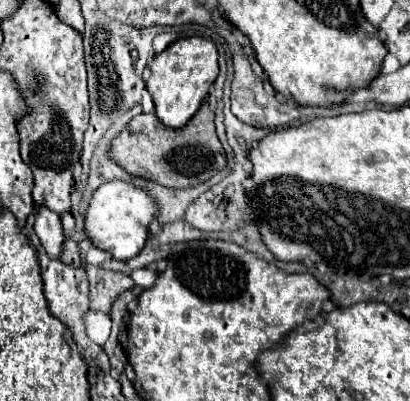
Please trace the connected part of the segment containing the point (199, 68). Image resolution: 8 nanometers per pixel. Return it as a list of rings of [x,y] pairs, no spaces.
[[[182,38],[172,42],[164,52],[156,54],[148,68],[152,76],[146,82],[146,88],[152,94],[156,116],[168,128],[182,128],[196,114],[208,94],[210,84],[218,76],[218,50],[216,44],[208,38]]]

